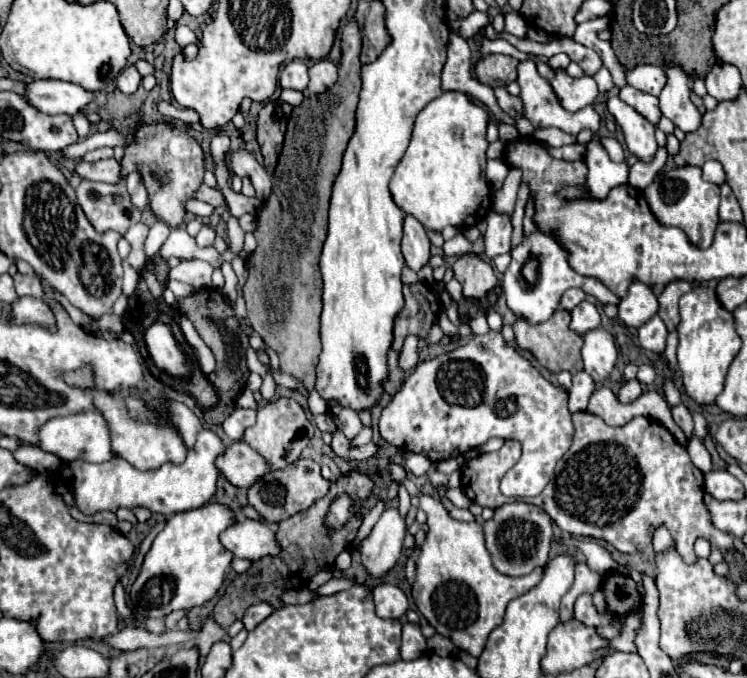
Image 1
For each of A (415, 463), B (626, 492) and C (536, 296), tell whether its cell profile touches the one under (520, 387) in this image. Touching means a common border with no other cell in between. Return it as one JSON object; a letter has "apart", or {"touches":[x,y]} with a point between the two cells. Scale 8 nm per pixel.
{"A":{"touches":[416,453]},"B":{"touches":[558,460]},"C":"apart"}

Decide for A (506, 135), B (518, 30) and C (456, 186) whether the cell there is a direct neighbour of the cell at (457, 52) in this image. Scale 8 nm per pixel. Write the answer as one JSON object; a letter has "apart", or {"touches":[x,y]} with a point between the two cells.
{"A":{"touches":[505,122]},"B":"apart","C":{"touches":[470,97]}}

